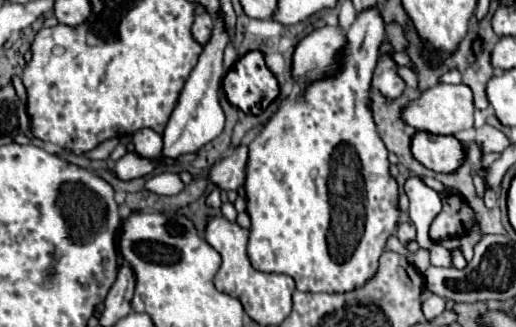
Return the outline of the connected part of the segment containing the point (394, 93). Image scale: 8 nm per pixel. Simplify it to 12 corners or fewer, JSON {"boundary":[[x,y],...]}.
{"boundary":[[381,55],[373,89],[387,101],[399,99],[405,81],[391,55]]}

